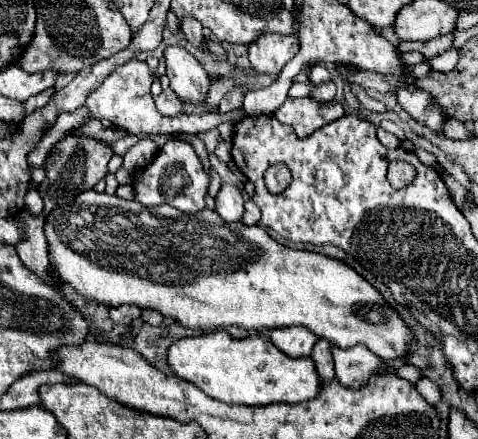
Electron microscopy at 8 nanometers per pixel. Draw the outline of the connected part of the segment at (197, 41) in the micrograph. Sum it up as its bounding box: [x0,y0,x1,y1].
[182,20,204,46]

